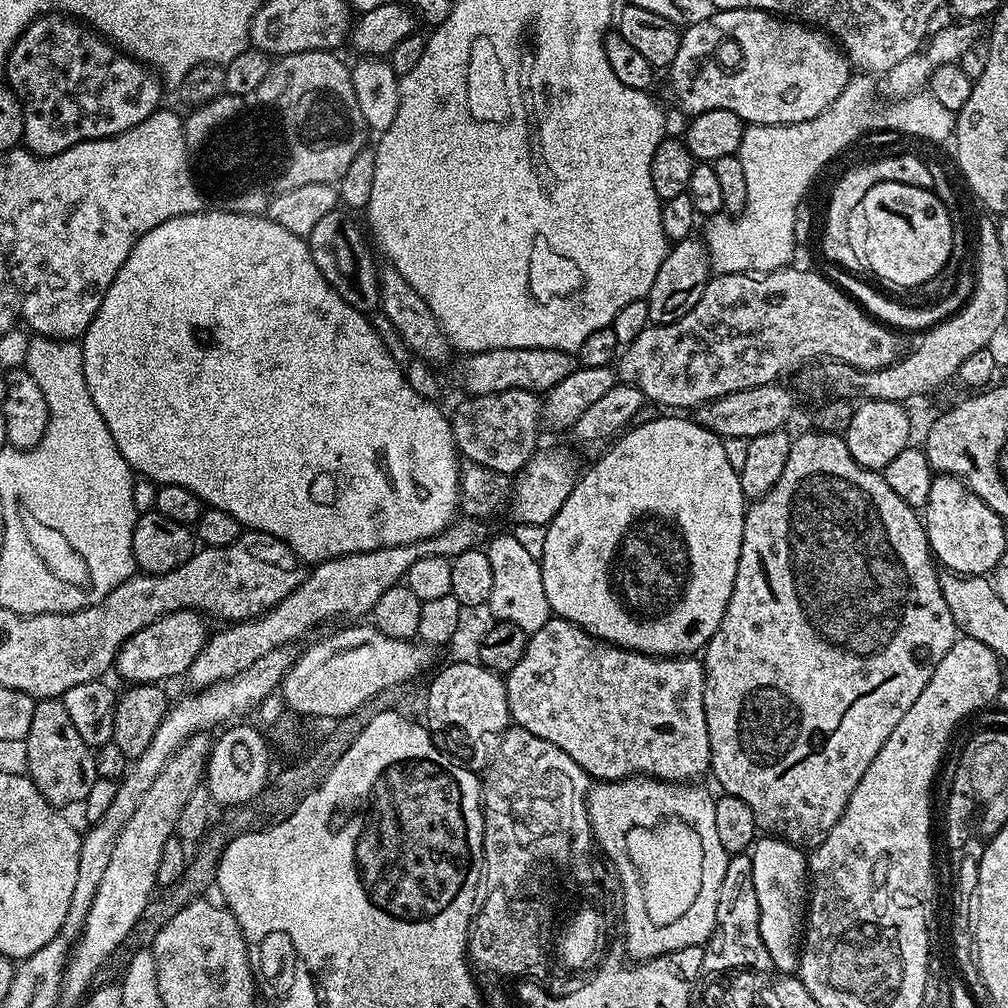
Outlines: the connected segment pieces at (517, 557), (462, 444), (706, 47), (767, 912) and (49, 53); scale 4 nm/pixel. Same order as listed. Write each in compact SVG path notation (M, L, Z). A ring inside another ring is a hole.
M498 536L486 546L494 581L487 602L495 621L508 621L526 633L537 632L552 618L552 611L543 589L539 559L516 538Z
M506 390L485 396L468 396L450 412L450 419L459 455L464 460L473 460L482 466L490 466L490 470L516 474L528 465L529 458L538 451L536 431L542 428L542 400L537 393L526 390Z
M757 8L716 10L711 14L683 29L678 54L674 54L674 62L666 69L668 88L688 114L725 108L738 114L745 125L806 122L826 111L848 85L847 55L815 27L771 12L760 12Z
M760 838L751 853L755 868L758 906L761 907L760 931L763 932L766 950L772 955L773 965L780 966L780 972L792 974L798 968L798 941L806 924L806 856L792 844L776 838Z
M45 14L33 20L32 25L20 35L19 39L16 40L16 45L12 48L11 55L8 56L6 75L8 75L6 77L8 87L16 91L16 97L22 106L22 114L24 115L23 147L41 158L45 156L57 156L66 150L70 150L70 146L81 144L87 140L105 140L108 136L122 134L134 126L138 126L138 122L150 118L150 114L161 107L160 84L162 85L162 80L153 69L119 51L115 44L109 42L91 27L85 26L83 23L77 22L72 18L61 18L56 14Z

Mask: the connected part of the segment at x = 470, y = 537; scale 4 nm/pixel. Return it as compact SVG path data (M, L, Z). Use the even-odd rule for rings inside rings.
M476 518L463 519L457 519L443 532L431 536L428 540L374 551L355 552L352 555L321 561L305 575L304 581L289 596L282 598L282 602L269 612L256 617L255 620L229 623L221 632L213 631L198 656L194 658L194 662L188 667L186 680L189 680L194 686L192 688L196 690L213 687L224 680L233 680L239 672L246 670L246 666L270 654L270 650L278 646L296 644L299 636L306 635L311 628L316 628L335 616L367 617L374 602L378 602L378 598L382 598L382 594L386 594L390 586L401 583L407 577L410 566L418 562L418 558L451 558L481 543L481 521Z

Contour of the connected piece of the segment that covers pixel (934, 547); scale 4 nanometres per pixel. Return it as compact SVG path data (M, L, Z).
M951 474L933 475L930 486L930 498L922 509L922 523L924 531L928 533L928 546L937 561L947 571L955 572L958 576L982 576L987 577L996 567L996 563L1006 551L1004 544L1005 521L978 494L971 492L964 485L964 481Z

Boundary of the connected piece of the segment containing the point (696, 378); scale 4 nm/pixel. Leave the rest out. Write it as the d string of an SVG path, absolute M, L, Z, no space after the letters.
M796 267L763 274L725 272L713 275L690 314L673 324L652 324L626 345L618 356L619 379L640 389L645 401L661 404L664 407L661 409L695 410L701 404L738 390L775 384L784 378L780 376L795 373L809 362L839 362L861 372L872 372L875 368L888 368L901 359L905 348L899 331L873 319L847 292L819 271L803 272Z

